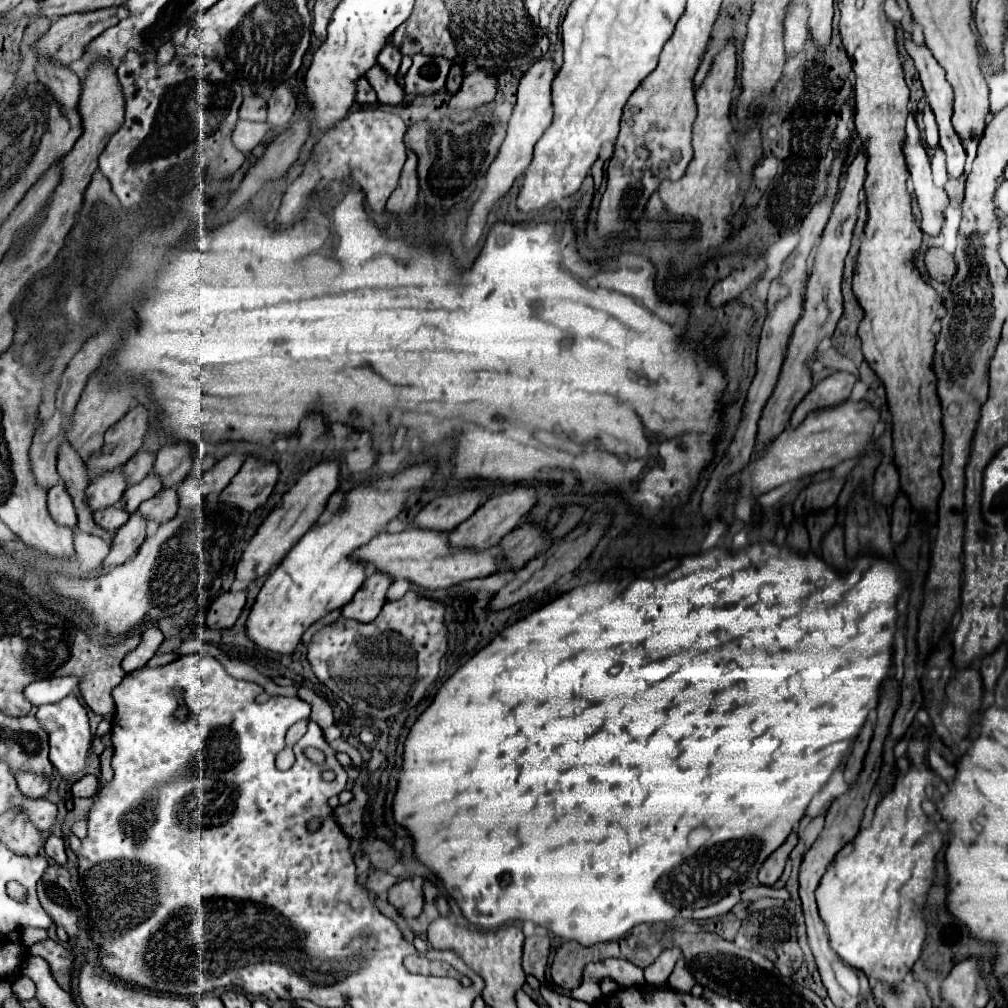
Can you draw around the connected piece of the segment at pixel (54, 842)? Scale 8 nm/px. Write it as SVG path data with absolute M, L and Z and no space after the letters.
M51 834L45 840L45 854L49 858L53 858L57 864L65 864L67 856L65 856L65 842L63 842L63 838L57 838L57 836Z

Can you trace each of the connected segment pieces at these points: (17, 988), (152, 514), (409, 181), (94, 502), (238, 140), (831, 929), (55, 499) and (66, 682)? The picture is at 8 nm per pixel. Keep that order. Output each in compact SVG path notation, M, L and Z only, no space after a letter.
M19 978L13 984L13 992L19 996L19 1000L31 1000L35 998L35 984L29 978Z
M177 486L175 488L167 488L167 490L161 490L155 498L143 502L139 506L139 514L145 518L145 520L155 520L155 522L167 522L171 520L179 510L179 504L177 504Z
M407 150L407 162L401 170L401 178L397 188L387 200L387 210L389 212L411 212L415 200L417 200L417 190L419 190L419 180L417 180L417 156Z
M117 468L115 472L103 474L103 476L95 476L89 488L85 490L85 504L91 512L115 506L121 500L125 488L127 484L123 484L121 468Z
M239 120L237 128L233 132L233 144L241 152L253 150L269 132L269 122L251 122L251 120Z
M919 732L917 740L909 744L911 770L897 778L895 788L877 804L871 826L861 830L853 838L853 842L835 856L831 868L817 888L819 916L825 922L829 944L835 954L845 964L863 970L867 978L887 982L889 986L903 982L921 954L921 944L925 940L925 922L921 916L921 908L935 876L933 858L941 848L941 832L933 822L927 820L925 812L921 810L921 802L927 798L925 788L933 784L933 772L927 768L923 758L927 748L929 742L923 740L923 732Z
M59 482L55 488L49 490L47 494L47 510L51 514L51 518L67 528L75 528L77 526L77 514L71 502L71 496L65 490L65 484Z
M65 676L65 678L47 678L47 680L37 680L29 684L23 694L33 706L43 706L43 704L55 704L63 700L67 694L79 692L79 678L75 676Z

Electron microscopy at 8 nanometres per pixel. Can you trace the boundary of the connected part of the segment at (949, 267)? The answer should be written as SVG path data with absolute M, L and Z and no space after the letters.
M931 248L927 252L925 264L927 264L929 276L933 276L937 282L949 282L957 272L955 258L951 254L947 254L945 250L941 250L941 248Z

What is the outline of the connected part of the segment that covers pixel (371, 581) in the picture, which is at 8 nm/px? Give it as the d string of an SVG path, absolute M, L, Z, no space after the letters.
M379 572L367 576L363 586L353 596L353 600L341 608L341 616L359 622L375 620L385 604L385 594L389 586L391 580L387 580L387 576L379 576Z

